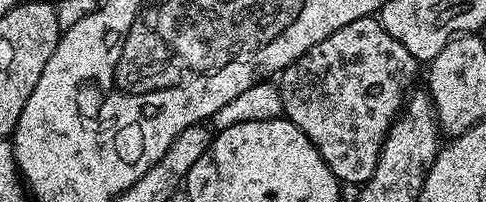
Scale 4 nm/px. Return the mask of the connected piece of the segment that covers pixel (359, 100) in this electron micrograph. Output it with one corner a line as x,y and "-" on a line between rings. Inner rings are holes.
374,16
356,18
356,22
348,22
348,26
340,26
340,30
328,34
328,38
324,38
324,42
316,42
316,46
312,46
309,52
296,58
290,65
282,69
278,84
278,93
282,95
282,111
285,119
292,121
310,139
312,146
316,146
320,158
324,158
328,170
332,170
332,174
339,182
343,185
361,186
368,178
372,178
372,170
376,170
376,162
380,162
380,150
386,141
386,132
393,126
394,119
402,111
404,101
412,88
410,83
413,82
418,68
420,68
419,60
412,54
408,54
408,50
404,50
404,46
400,46
400,42
396,42
396,38
392,38
392,34
388,34
388,30
384,30
381,19

